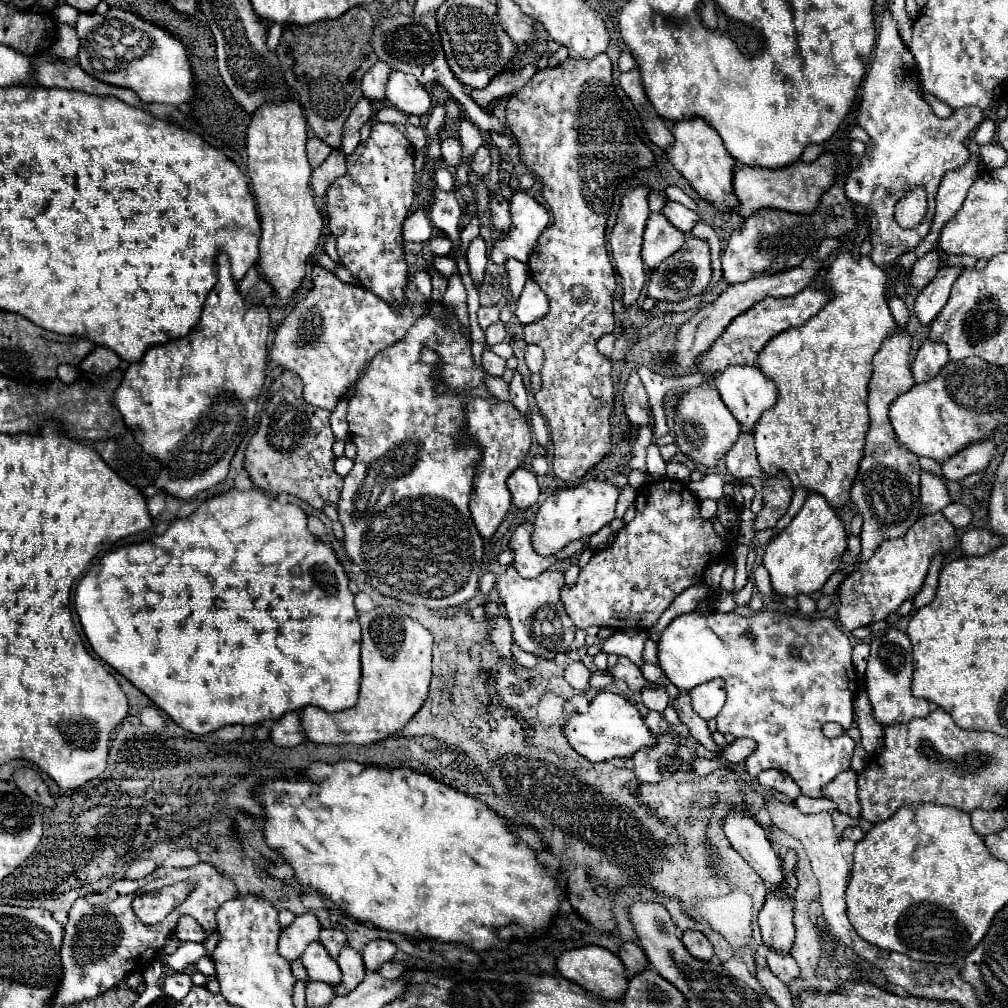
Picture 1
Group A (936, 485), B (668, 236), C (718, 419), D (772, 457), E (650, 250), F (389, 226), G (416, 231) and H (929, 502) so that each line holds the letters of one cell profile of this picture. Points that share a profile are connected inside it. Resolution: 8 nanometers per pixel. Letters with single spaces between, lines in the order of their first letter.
A H
B E
C
D
F
G

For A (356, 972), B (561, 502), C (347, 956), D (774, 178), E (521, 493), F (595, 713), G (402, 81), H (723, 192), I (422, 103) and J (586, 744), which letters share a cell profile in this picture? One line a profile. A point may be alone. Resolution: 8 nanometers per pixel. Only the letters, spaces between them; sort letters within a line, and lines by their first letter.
A C
B
D
E
F J
G I
H

